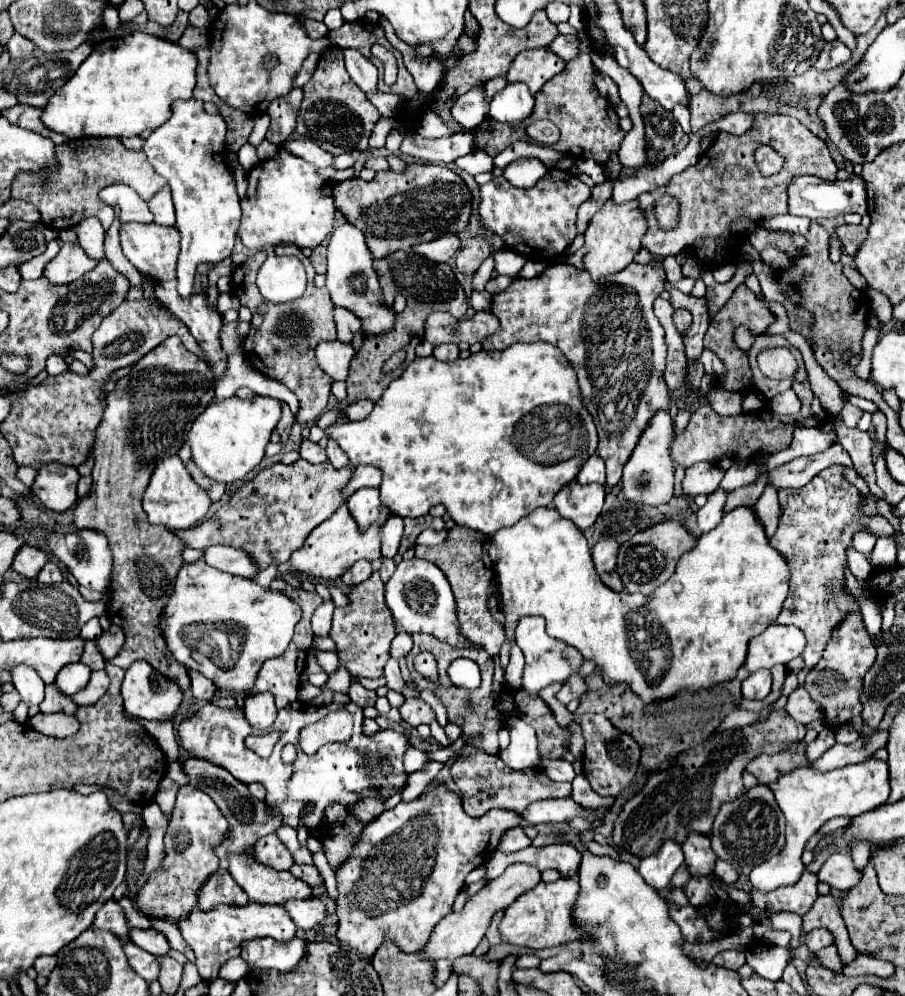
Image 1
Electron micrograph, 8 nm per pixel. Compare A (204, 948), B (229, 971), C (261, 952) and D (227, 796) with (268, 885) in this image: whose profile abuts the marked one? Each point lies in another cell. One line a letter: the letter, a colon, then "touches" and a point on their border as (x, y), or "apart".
A: touches (264, 904)
B: apart
C: apart
D: touches (231, 853)

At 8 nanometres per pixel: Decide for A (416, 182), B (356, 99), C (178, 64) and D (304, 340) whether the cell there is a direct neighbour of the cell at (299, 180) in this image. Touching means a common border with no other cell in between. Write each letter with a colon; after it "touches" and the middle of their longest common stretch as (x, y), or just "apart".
A: touches (333, 197)
B: apart
C: apart
D: touches (286, 244)

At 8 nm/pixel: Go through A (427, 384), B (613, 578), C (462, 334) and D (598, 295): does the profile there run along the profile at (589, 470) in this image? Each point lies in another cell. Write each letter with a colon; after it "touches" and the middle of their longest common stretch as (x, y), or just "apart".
A: touches (582, 466)
B: apart
C: apart
D: touches (605, 466)

